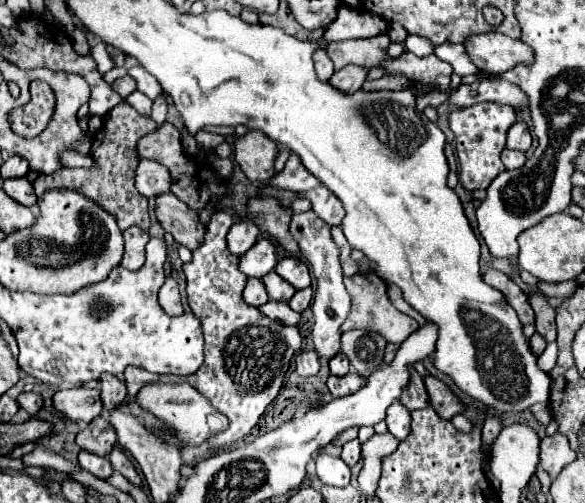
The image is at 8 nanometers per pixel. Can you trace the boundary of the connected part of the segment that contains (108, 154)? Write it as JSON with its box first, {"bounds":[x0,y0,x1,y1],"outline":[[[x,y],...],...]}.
{"bounds":[33,101,157,231],"outline":[[[121,101],[105,115],[103,129],[93,141],[91,155],[95,159],[95,165],[91,169],[59,169],[51,175],[39,175],[33,183],[37,201],[41,201],[41,197],[49,189],[79,191],[81,195],[87,195],[87,199],[93,199],[93,203],[99,203],[99,207],[103,207],[109,215],[115,215],[121,229],[137,225],[139,229],[149,231],[147,199],[135,189],[135,169],[139,163],[137,141],[147,133],[153,133],[155,129],[157,123],[151,117],[139,115],[127,101]]]}

